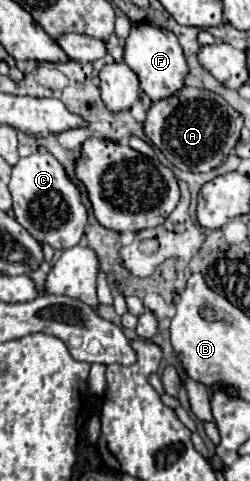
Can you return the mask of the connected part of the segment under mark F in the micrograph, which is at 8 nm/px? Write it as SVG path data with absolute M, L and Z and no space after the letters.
M148 22L134 24L130 28L128 38L122 44L124 48L124 62L130 70L138 76L140 88L150 96L150 100L162 100L172 96L180 86L184 86L184 78L188 76L188 66L182 54L182 48L172 32L160 26L152 26Z

